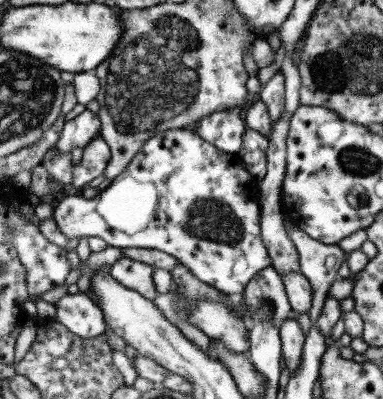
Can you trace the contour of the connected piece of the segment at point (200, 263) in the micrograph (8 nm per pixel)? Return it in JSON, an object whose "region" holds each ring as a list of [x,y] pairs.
{"region":[[[167,129],[167,131],[161,131],[161,133],[155,133],[153,137],[149,137],[145,143],[143,143],[143,147],[139,149],[139,153],[135,153],[135,157],[129,161],[129,165],[121,171],[121,175],[117,175],[111,183],[109,183],[109,187],[107,189],[103,189],[103,191],[99,191],[99,195],[97,197],[93,197],[93,199],[83,199],[79,193],[65,193],[65,199],[63,201],[59,201],[59,203],[55,203],[55,207],[53,207],[53,213],[51,213],[51,219],[55,221],[55,225],[57,225],[57,229],[59,229],[59,233],[65,233],[65,237],[67,237],[67,247],[63,247],[63,251],[65,249],[69,249],[69,251],[73,251],[77,245],[79,245],[79,239],[89,239],[89,237],[99,237],[99,239],[103,239],[105,243],[107,243],[107,247],[115,247],[115,249],[125,249],[125,247],[137,247],[137,249],[155,249],[155,251],[161,251],[161,253],[167,253],[167,255],[171,255],[171,257],[175,257],[175,261],[179,263],[179,265],[183,265],[185,269],[189,269],[199,281],[203,281],[203,283],[207,283],[207,285],[211,285],[213,289],[217,289],[217,291],[221,291],[223,295],[233,295],[233,293],[243,293],[243,289],[245,289],[245,285],[255,277],[255,273],[259,273],[261,269],[265,269],[265,267],[271,267],[271,261],[269,261],[269,255],[267,255],[267,251],[265,251],[265,247],[263,247],[263,243],[261,243],[261,225],[259,225],[259,221],[261,221],[261,213],[259,213],[259,181],[247,171],[247,167],[243,165],[243,159],[239,157],[239,155],[235,155],[235,153],[225,153],[225,151],[221,151],[221,149],[217,149],[217,147],[213,147],[213,145],[209,145],[207,141],[203,141],[203,137],[199,137],[195,131],[187,131],[187,129]]]}

